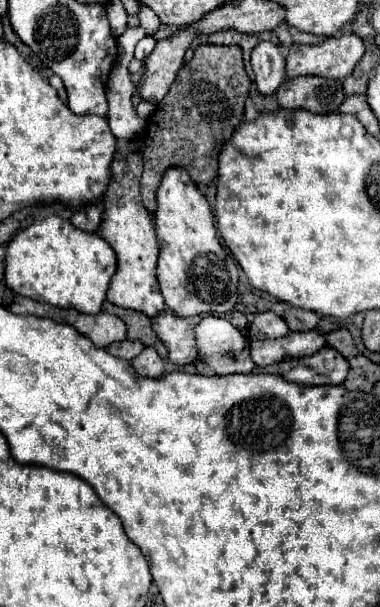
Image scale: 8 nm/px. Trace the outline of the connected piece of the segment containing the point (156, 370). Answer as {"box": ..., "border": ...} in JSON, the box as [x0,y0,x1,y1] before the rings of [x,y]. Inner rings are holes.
{"box":[132,348,164,378],"border":[[[144,348],[138,358],[132,360],[132,368],[136,370],[138,376],[148,376],[148,378],[160,378],[164,372],[164,362],[156,354],[154,348]]]}

